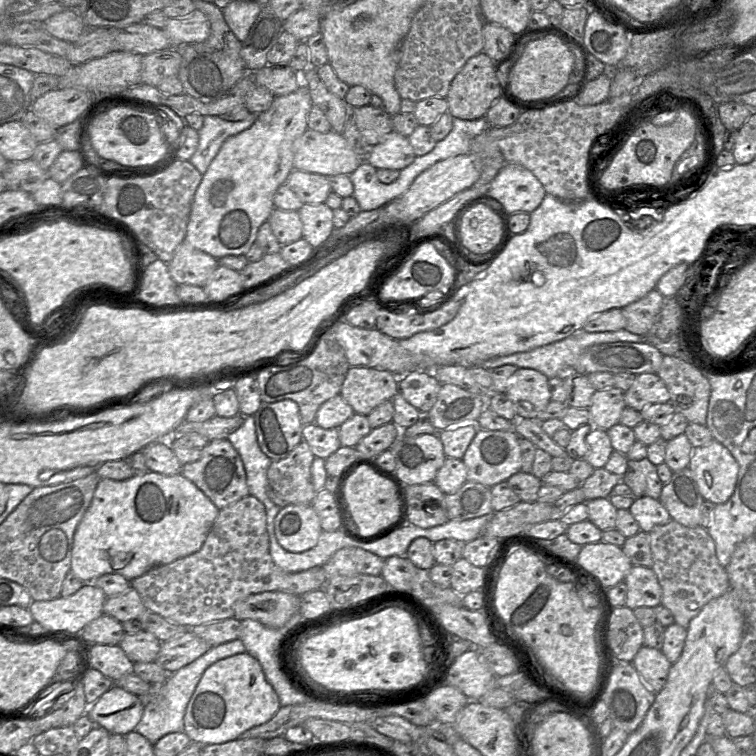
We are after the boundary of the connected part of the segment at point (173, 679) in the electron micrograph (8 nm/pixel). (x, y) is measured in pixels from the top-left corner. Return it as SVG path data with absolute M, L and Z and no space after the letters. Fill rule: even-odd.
M232 640L217 646L213 646L192 663L168 675L161 685L159 694L144 707L142 718L135 731L145 737L153 746L163 736L169 733L184 732L184 715L187 705L193 695L205 670L215 662L246 652L241 640Z

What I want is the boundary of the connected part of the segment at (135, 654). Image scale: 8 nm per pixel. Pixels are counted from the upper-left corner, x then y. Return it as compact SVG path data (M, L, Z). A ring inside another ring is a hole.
M142 631L125 634L119 646L132 663L149 663L156 661L161 643L150 632Z

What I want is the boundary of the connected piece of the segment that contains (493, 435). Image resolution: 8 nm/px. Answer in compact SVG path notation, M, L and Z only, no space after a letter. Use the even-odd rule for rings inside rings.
M480 429L461 460L467 469L467 481L477 482L491 488L521 471L522 454L519 436L514 430Z

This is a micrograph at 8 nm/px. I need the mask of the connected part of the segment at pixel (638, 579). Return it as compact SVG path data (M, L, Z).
M632 566L624 582L627 586L625 606L634 610L638 607L656 607L662 601L662 588L652 567Z

